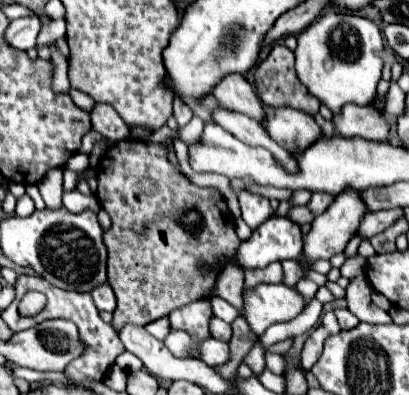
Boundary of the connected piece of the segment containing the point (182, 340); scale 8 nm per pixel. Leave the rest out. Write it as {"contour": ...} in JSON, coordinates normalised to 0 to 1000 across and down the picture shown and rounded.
{"contour":[[[425,841],[425,846],[411,846],[401,856],[401,871],[416,881],[416,891],[425,891],[430,901],[460,901],[460,886],[469,876],[469,861],[465,851],[455,851],[455,841]]]}

